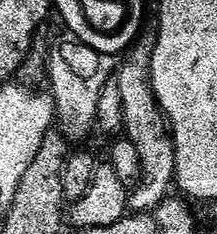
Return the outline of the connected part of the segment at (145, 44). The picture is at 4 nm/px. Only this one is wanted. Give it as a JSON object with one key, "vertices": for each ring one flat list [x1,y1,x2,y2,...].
{"vertices":[[142,32,133,41,131,48,124,54,123,60,115,70,119,100,123,103,123,133,131,139,131,143,135,143,135,152,139,155,141,168,141,180,136,181,127,193,127,205,133,213,150,212,160,201,170,196,175,185,173,138,169,135,165,115,157,105,149,82,149,56,153,50,153,39,152,32]]}

